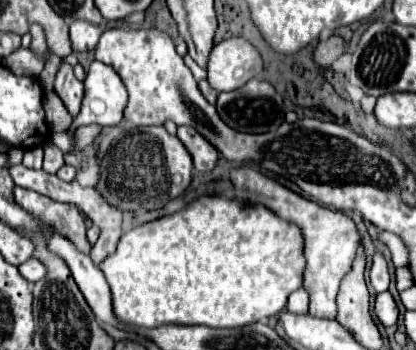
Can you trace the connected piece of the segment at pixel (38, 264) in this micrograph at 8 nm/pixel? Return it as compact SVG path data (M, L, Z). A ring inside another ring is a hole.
M34 257L28 259L26 263L22 263L18 269L20 269L22 277L28 279L30 283L36 283L38 279L44 279L44 277L46 277L46 265L44 265L42 261L34 259Z

